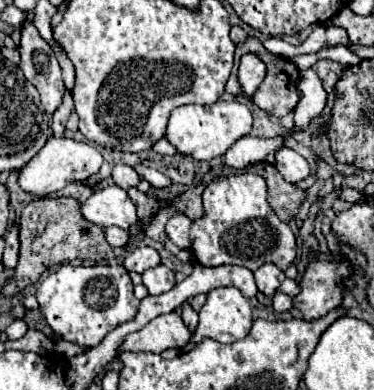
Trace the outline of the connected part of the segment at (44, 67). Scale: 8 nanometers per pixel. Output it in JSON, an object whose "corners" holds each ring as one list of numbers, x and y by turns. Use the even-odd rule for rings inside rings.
{"corners":[[23,22,21,26,21,42,19,42,21,62,25,78,39,90,41,104,47,114,53,114,61,104,65,84,61,78,61,68,55,58,53,48,41,38,33,22]]}

